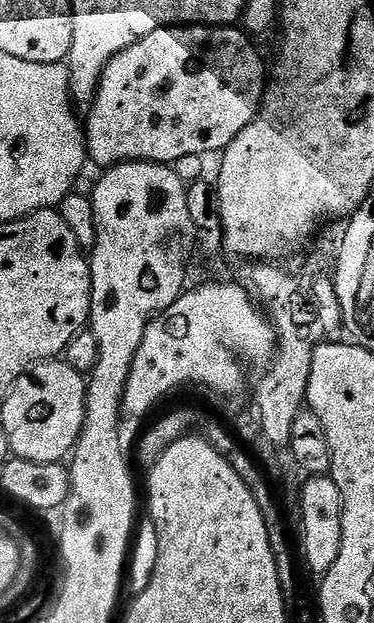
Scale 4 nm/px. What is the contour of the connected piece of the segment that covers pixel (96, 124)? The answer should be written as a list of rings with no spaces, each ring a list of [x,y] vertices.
[[[174,26],[155,30],[142,40],[136,40],[131,46],[127,46],[127,50],[115,54],[115,58],[111,58],[111,62],[107,62],[107,66],[101,72],[101,79],[97,81],[97,92],[94,93],[87,108],[89,117],[83,120],[85,151],[88,159],[92,163],[94,160],[101,170],[108,170],[116,165],[130,162],[171,166],[179,158],[187,158],[187,154],[205,158],[208,157],[208,152],[214,152],[214,154],[224,152],[227,146],[231,146],[231,142],[235,142],[235,138],[245,129],[246,125],[257,116],[257,109],[261,107],[267,87],[267,64],[265,68],[260,54],[253,49],[251,41],[253,40],[237,26]]]

